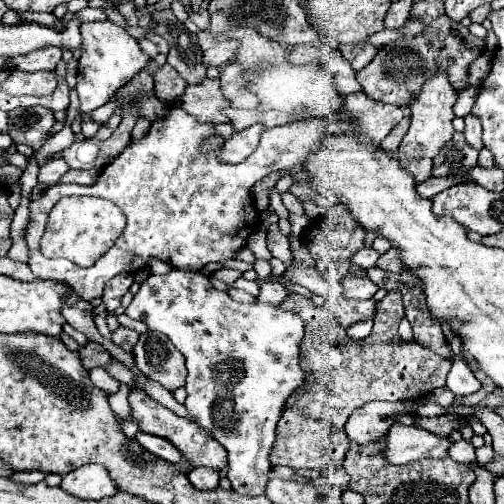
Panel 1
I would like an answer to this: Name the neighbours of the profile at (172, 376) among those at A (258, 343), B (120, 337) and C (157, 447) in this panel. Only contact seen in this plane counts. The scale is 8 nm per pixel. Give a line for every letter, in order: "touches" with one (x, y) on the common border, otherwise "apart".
A: touches (177, 349)
B: touches (135, 344)
C: apart

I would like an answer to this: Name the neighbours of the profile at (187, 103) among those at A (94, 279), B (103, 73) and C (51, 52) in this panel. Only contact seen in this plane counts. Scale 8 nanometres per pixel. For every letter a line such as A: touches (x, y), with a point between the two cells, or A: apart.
A: touches (194, 115)
B: apart
C: apart

